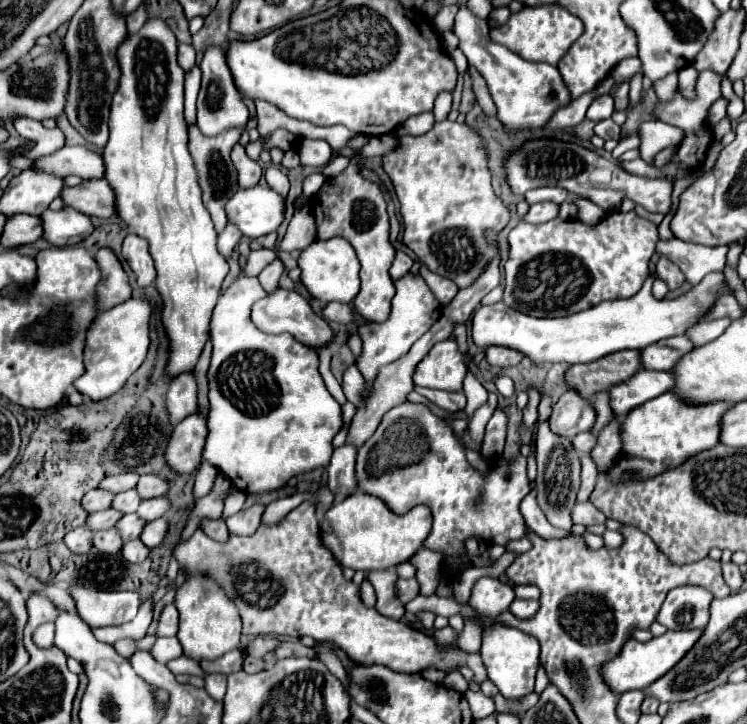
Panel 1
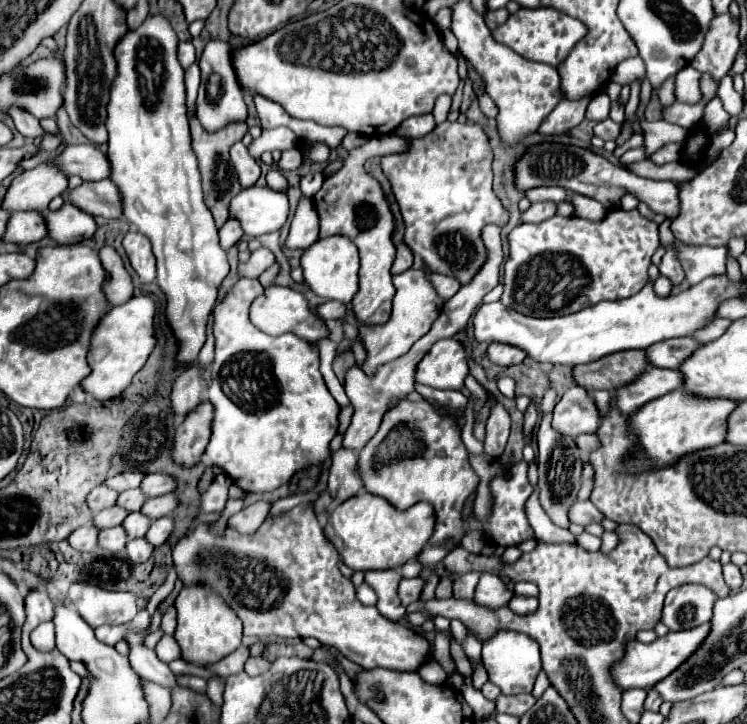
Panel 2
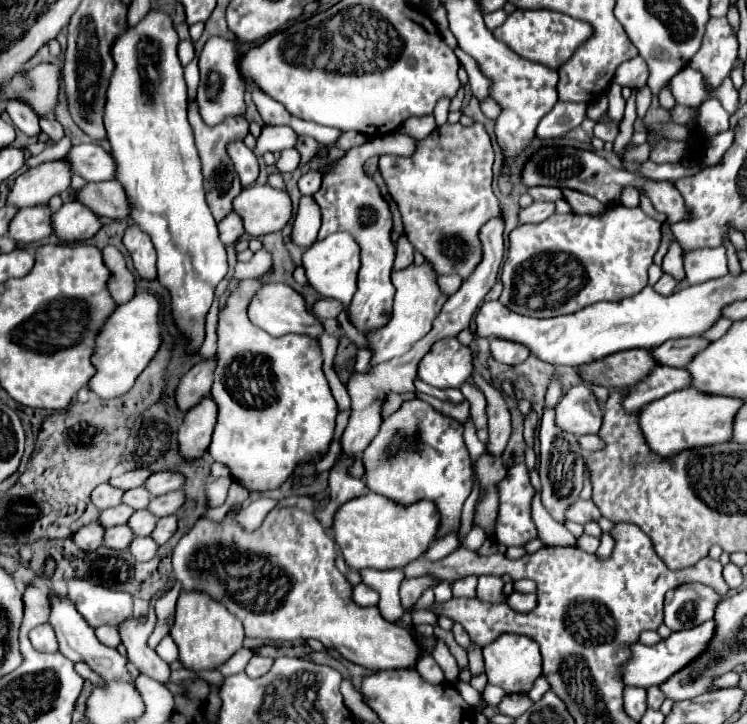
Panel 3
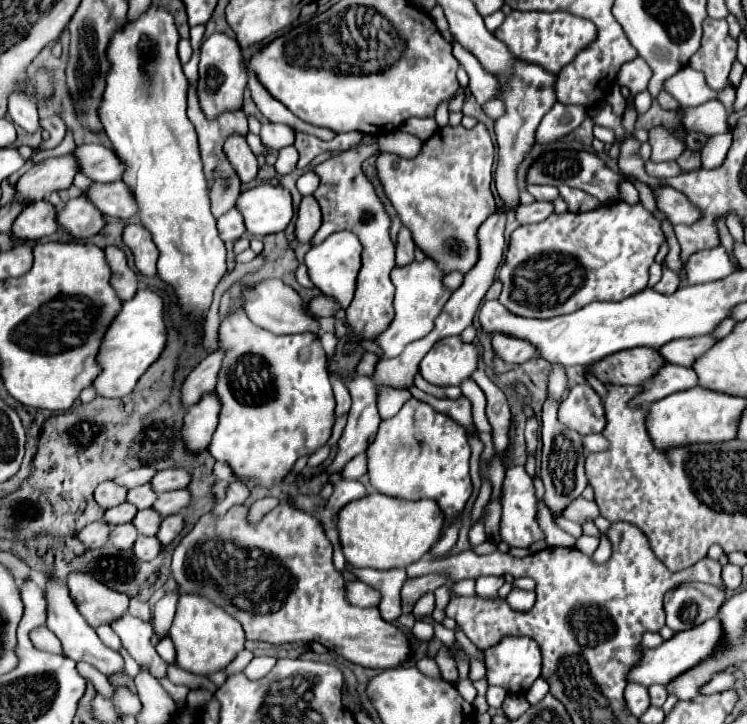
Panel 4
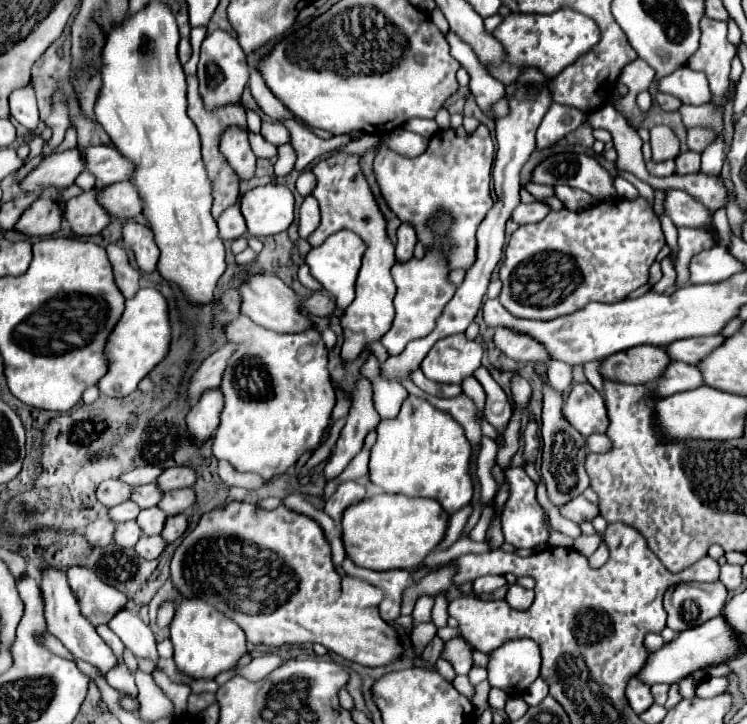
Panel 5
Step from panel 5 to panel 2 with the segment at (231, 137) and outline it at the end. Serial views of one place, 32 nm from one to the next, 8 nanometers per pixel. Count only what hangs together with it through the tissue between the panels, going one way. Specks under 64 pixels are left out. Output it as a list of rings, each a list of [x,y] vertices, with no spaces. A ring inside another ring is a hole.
[[[236,142],[232,146],[232,164],[238,172],[238,180],[240,180],[240,186],[242,188],[250,188],[256,184],[256,180],[260,178],[260,164],[248,154],[246,146],[242,142]]]

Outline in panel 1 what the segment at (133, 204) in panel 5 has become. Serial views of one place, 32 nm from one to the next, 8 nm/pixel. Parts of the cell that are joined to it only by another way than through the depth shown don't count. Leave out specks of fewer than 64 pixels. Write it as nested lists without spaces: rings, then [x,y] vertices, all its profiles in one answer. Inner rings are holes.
[[[104,178],[96,180],[82,180],[78,186],[62,188],[60,198],[64,206],[76,208],[86,216],[96,218],[114,218],[114,192]]]

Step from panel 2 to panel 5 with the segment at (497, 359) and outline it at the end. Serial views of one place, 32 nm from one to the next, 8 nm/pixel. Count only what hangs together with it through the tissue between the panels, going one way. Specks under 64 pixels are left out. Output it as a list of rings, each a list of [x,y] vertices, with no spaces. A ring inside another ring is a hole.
[[[500,328],[494,334],[494,344],[506,358],[518,362],[548,362],[548,356],[544,356],[544,348],[540,348],[540,344],[536,344],[536,340],[532,340],[530,336],[516,336],[516,332],[504,332],[504,328]]]

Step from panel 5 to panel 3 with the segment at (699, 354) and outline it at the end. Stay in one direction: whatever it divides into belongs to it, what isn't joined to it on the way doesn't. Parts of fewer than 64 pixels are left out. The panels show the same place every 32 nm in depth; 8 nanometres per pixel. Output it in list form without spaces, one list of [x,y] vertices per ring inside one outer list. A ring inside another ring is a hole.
[[[698,336],[694,338],[676,338],[676,340],[666,340],[664,344],[656,346],[650,350],[652,358],[656,360],[658,366],[672,366],[672,368],[682,368],[688,364],[688,360],[704,350],[708,346],[708,340],[702,340]]]

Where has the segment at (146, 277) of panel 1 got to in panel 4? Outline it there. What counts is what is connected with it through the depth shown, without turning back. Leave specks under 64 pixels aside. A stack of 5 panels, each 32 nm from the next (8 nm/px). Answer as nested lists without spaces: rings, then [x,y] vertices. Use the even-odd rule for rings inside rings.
[[[128,224],[124,230],[124,244],[134,256],[134,264],[142,276],[156,276],[158,252],[150,234],[140,224]]]

